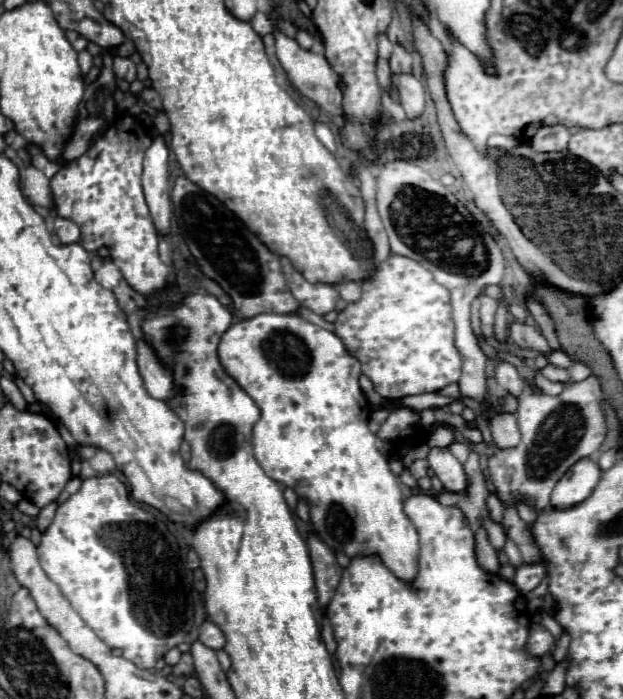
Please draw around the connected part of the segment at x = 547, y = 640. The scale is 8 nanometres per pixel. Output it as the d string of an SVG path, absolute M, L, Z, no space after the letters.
M533 624L531 632L529 632L529 640L525 644L525 652L529 656L533 656L533 658L535 658L533 652L539 652L539 658L541 658L541 656L545 656L549 652L551 644L553 644L553 636L549 634L549 630L545 630L539 624Z

